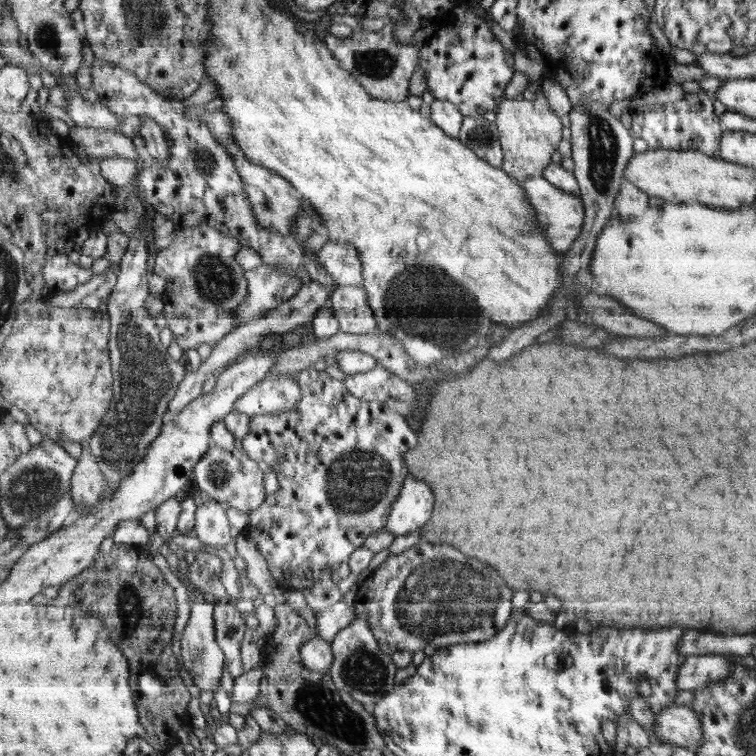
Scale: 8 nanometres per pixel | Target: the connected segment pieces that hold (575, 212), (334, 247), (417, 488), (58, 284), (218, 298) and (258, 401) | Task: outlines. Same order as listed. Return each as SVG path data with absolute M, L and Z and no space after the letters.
M544 176L531 177L525 182L521 182L521 184L524 186L526 195L536 210L540 223L546 230L546 235L553 242L553 246L557 246L557 250L569 250L582 233L582 230L584 230L584 224L586 223L586 208L584 207L582 195L561 190Z
M328 240L318 252L318 260L326 271L336 280L336 284L345 286L364 286L360 252L350 242Z
M408 476L400 497L393 503L386 530L395 536L417 532L431 521L433 508L435 508L433 488L413 476Z
M65 255L53 256L44 265L44 277L50 294L75 290L92 276L89 268L73 264Z
M195 225L180 229L175 235L175 240L166 249L158 251L154 260L154 272L166 281L163 314L171 335L181 349L197 350L201 344L216 347L225 335L235 332L237 327L245 323L236 318L236 314L239 313L236 310L244 303L248 293L248 282L244 275L246 270L236 259L236 254L242 248L242 244L236 238L223 234L213 226Z
M295 375L270 376L252 386L245 397L235 403L235 411L249 417L278 415L291 411L303 399L303 391Z

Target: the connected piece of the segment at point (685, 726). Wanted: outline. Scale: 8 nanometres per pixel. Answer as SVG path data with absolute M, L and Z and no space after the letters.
M671 706L656 715L656 728L651 741L658 744L671 745L673 747L692 748L695 744L701 746L704 743L704 722L701 717L691 707Z

